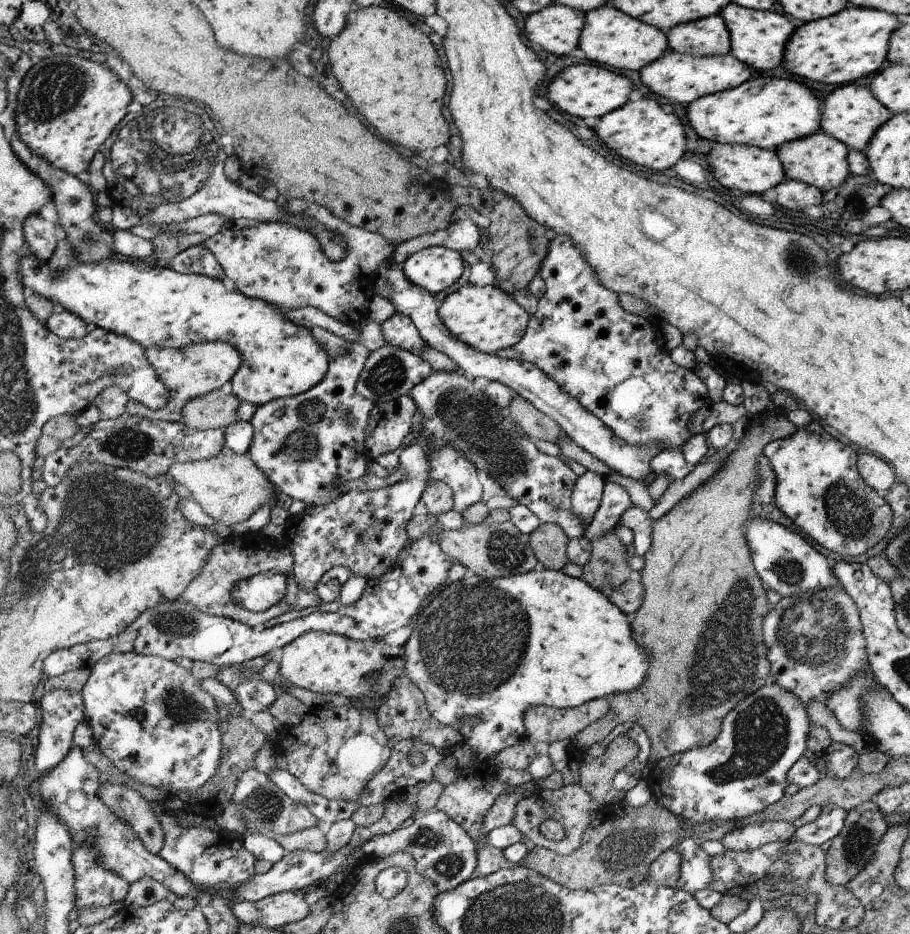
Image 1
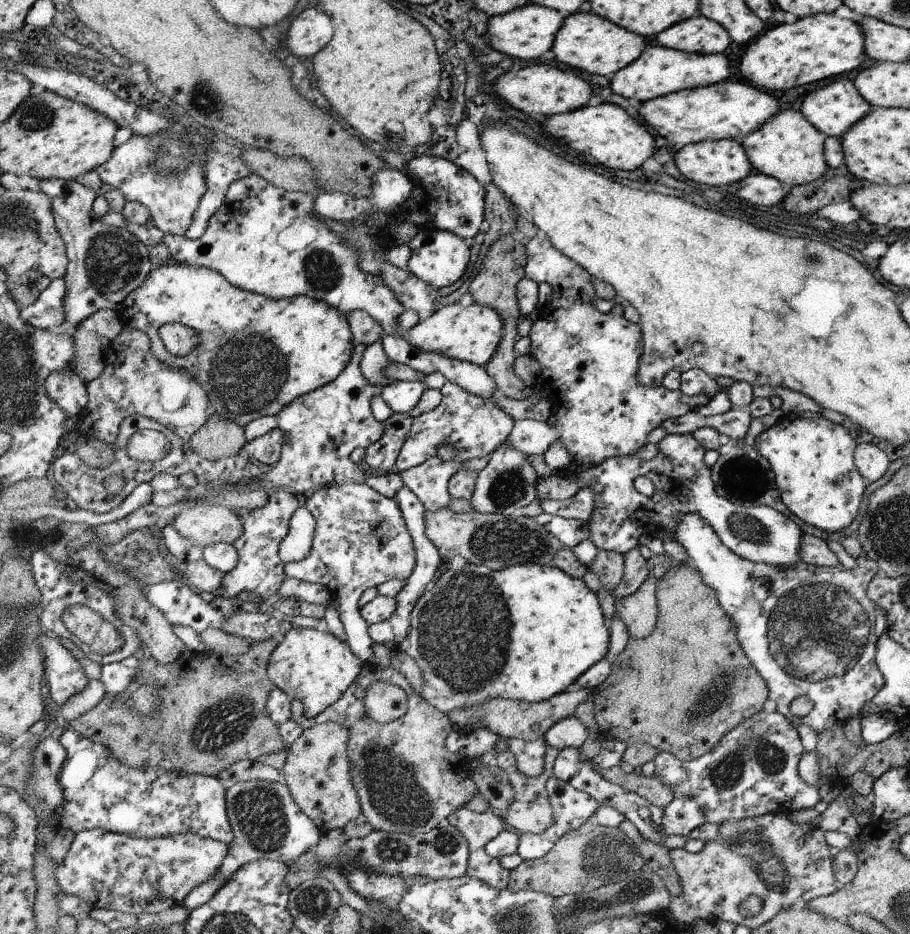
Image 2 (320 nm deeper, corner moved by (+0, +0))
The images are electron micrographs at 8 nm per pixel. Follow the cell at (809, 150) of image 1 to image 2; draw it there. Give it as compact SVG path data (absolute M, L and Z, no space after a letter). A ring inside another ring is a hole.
M783 110L759 129L741 138L740 144L748 154L754 171L779 180L787 189L818 180L828 169L823 153L827 135L822 134L801 111Z

